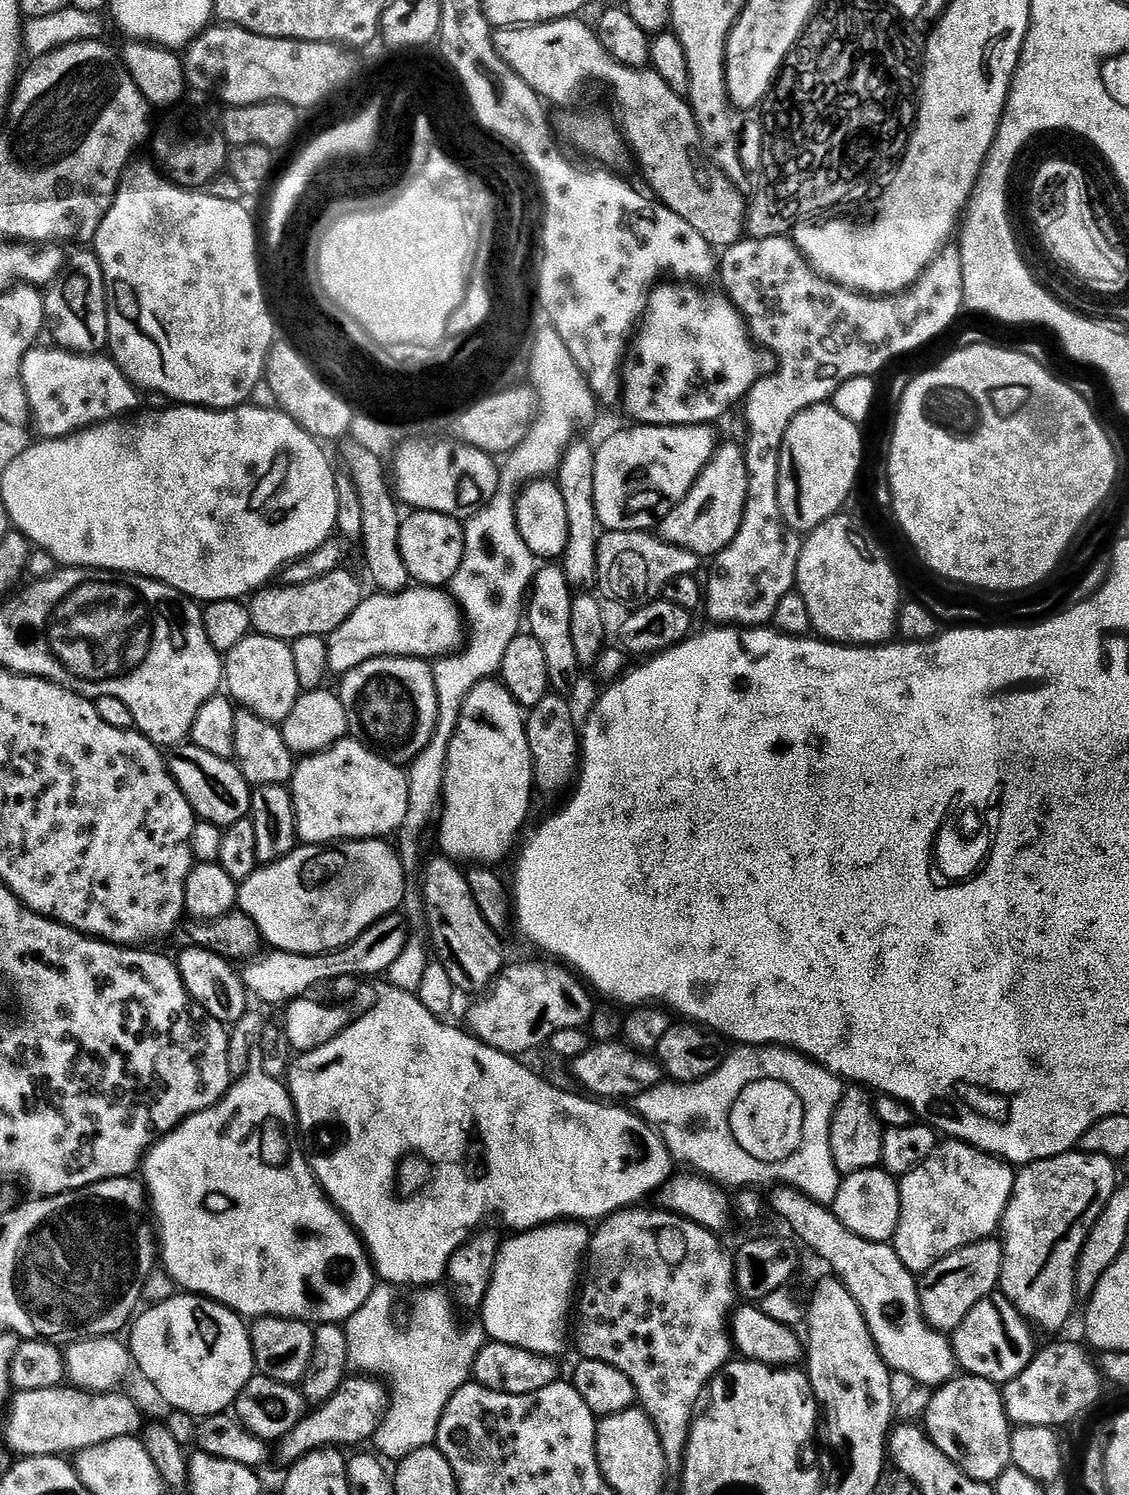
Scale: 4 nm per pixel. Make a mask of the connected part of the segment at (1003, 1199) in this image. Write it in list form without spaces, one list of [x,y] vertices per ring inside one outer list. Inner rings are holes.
[[[948,1138],[937,1143],[928,1158],[905,1176],[899,1177],[900,1217],[896,1234],[890,1241],[898,1258],[902,1258],[902,1262],[913,1274],[923,1274],[951,1252],[976,1240],[989,1239],[997,1231],[1004,1216],[1004,1208],[1012,1197],[1012,1184],[1015,1180],[1016,1172],[998,1156],[992,1156],[963,1140]]]

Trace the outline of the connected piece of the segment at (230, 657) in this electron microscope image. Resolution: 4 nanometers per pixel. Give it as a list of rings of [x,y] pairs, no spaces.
[[[249,634],[223,657],[223,661],[227,695],[241,709],[253,712],[258,718],[275,725],[284,721],[290,710],[294,710],[294,702],[298,702],[301,690],[289,641]]]

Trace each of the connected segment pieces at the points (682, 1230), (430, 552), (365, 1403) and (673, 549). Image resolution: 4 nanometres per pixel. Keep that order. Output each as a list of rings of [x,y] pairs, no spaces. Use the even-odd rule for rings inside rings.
[[[644,1207],[614,1212],[597,1227],[600,1229],[592,1232],[586,1253],[586,1275],[574,1316],[574,1340],[576,1336],[576,1348],[583,1359],[610,1362],[614,1370],[622,1370],[634,1382],[639,1407],[654,1422],[654,1430],[658,1430],[665,1461],[679,1465],[698,1412],[696,1403],[699,1400],[701,1403],[716,1373],[734,1352],[730,1317],[738,1300],[736,1265],[730,1252],[720,1245],[717,1233],[675,1212],[651,1212]]]
[[[427,510],[416,512],[413,516],[405,515],[400,526],[400,553],[406,562],[406,570],[417,585],[443,589],[445,586],[451,585],[454,574],[458,574],[458,566],[462,566],[464,524],[455,516],[447,516]]]
[[[356,1378],[360,1380],[345,1379],[344,1383],[328,1400],[319,1405],[315,1410],[309,1411],[300,1417],[300,1421],[292,1430],[274,1444],[274,1456],[283,1466],[297,1464],[306,1454],[315,1452],[317,1448],[329,1446],[344,1446],[340,1444],[360,1444],[363,1440],[371,1441],[376,1435],[376,1428],[382,1419],[382,1400],[380,1404],[380,1392],[375,1388],[373,1381],[368,1378]]]
[[[605,531],[596,546],[596,574],[599,587],[604,587],[604,592],[612,600],[633,600],[633,605],[643,606],[659,597],[669,580],[679,576],[693,575],[696,567],[702,564],[701,557],[695,552],[688,552],[673,544],[665,544],[655,535],[643,532],[609,532]]]

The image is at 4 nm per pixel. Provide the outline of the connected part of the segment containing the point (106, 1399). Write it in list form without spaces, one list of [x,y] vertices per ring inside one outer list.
[[[61,1386],[17,1393],[10,1404],[7,1447],[20,1456],[64,1456],[143,1431],[142,1416],[133,1400],[121,1393],[92,1393]]]

